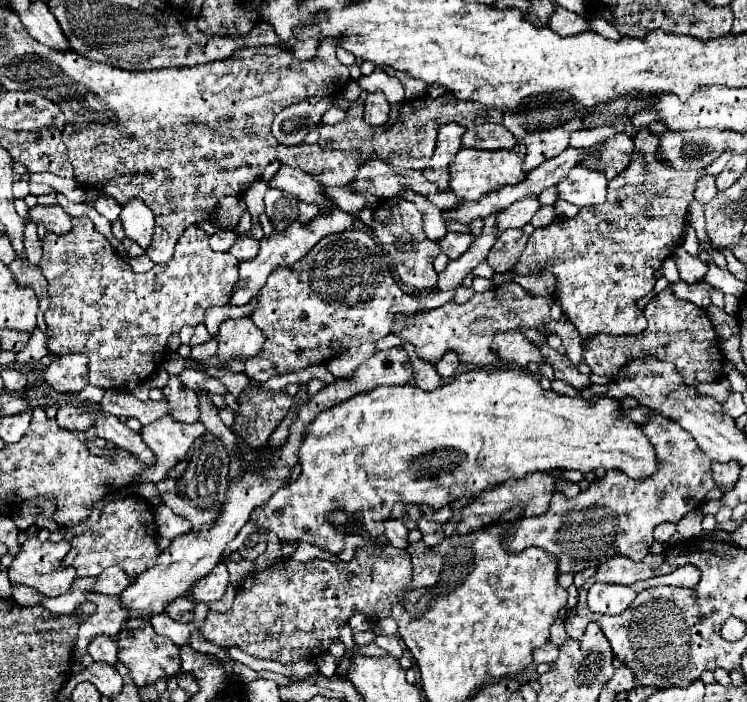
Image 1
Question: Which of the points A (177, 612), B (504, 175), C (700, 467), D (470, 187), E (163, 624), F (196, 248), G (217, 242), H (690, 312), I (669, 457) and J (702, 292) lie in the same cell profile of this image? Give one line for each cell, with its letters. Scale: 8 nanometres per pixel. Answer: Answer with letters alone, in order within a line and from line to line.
A
B D
C I
E
F
G
H
J

